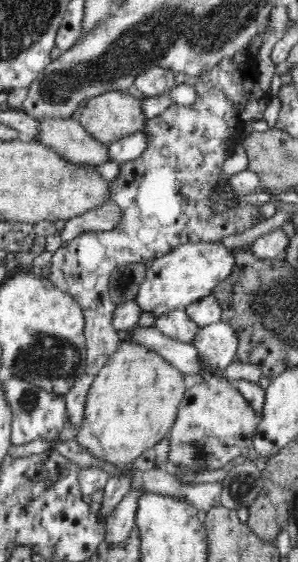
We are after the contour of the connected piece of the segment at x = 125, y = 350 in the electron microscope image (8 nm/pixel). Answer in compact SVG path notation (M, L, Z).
M130 342L124 343L111 354L88 388L80 421L75 426L77 444L101 462L123 467L169 434L185 391L182 375L172 364L163 360L155 351L151 352Z

